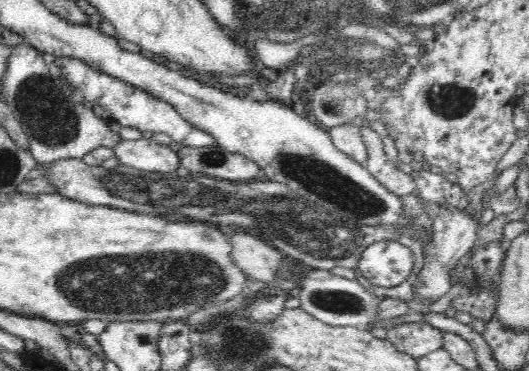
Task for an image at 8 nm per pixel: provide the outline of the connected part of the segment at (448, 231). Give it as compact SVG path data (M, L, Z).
M425 199L421 200L420 204L433 221L434 242L431 249L425 253L424 266L416 278L413 290L415 298L420 298L422 302L437 302L451 290L453 286L451 285L451 272L455 270L459 260L474 248L477 226L480 222L479 219L463 211L463 208L429 203Z

